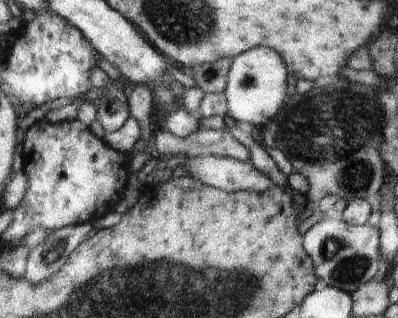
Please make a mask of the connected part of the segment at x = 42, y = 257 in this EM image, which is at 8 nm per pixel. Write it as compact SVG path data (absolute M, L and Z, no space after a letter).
M93 221L56 229L47 241L31 250L26 278L38 285L58 275L92 229L97 229Z

